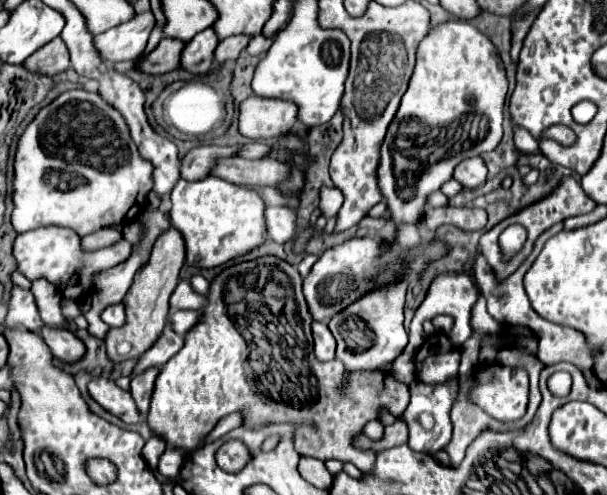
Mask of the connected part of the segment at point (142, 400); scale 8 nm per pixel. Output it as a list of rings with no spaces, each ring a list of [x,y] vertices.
[[[146,368],[142,372],[142,376],[134,376],[134,380],[132,380],[130,390],[134,394],[134,402],[138,404],[138,410],[142,412],[142,416],[146,416],[146,412],[148,412],[158,372],[160,372],[160,368]]]

